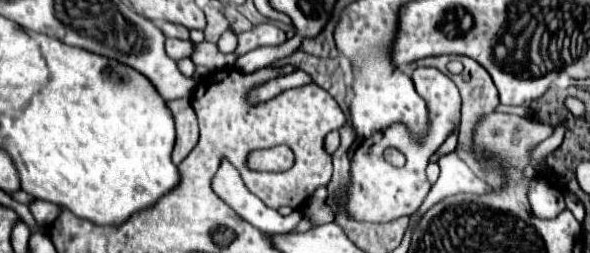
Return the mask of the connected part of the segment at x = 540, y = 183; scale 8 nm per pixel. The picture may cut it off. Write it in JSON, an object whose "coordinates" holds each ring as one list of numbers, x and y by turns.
{"coordinates":[[542,177,530,181,528,199,534,215,540,219,554,219,566,209,564,195]]}

